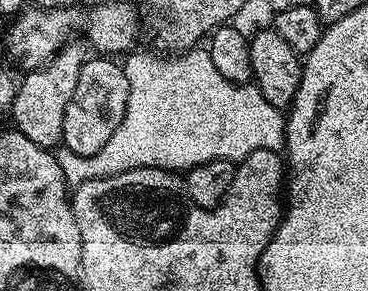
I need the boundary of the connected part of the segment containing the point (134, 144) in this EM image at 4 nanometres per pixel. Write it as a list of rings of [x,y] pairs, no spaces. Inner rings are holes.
[[[195,46],[188,52],[153,54],[134,50],[125,57],[122,69],[128,78],[128,106],[116,134],[108,138],[104,150],[91,156],[58,156],[60,170],[67,185],[77,186],[89,180],[103,180],[137,168],[163,168],[169,172],[185,174],[191,168],[213,160],[241,162],[256,150],[278,152],[286,142],[286,117],[260,94],[253,82],[233,84],[212,62],[205,47]]]

